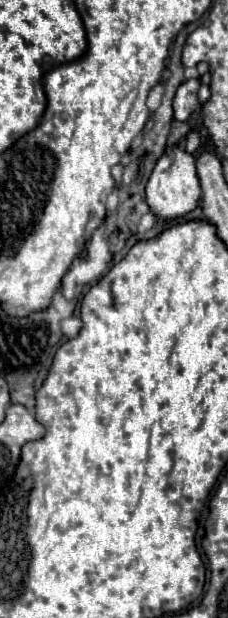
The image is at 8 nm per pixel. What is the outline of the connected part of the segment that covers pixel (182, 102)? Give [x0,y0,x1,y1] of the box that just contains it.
[174,79,200,121]

